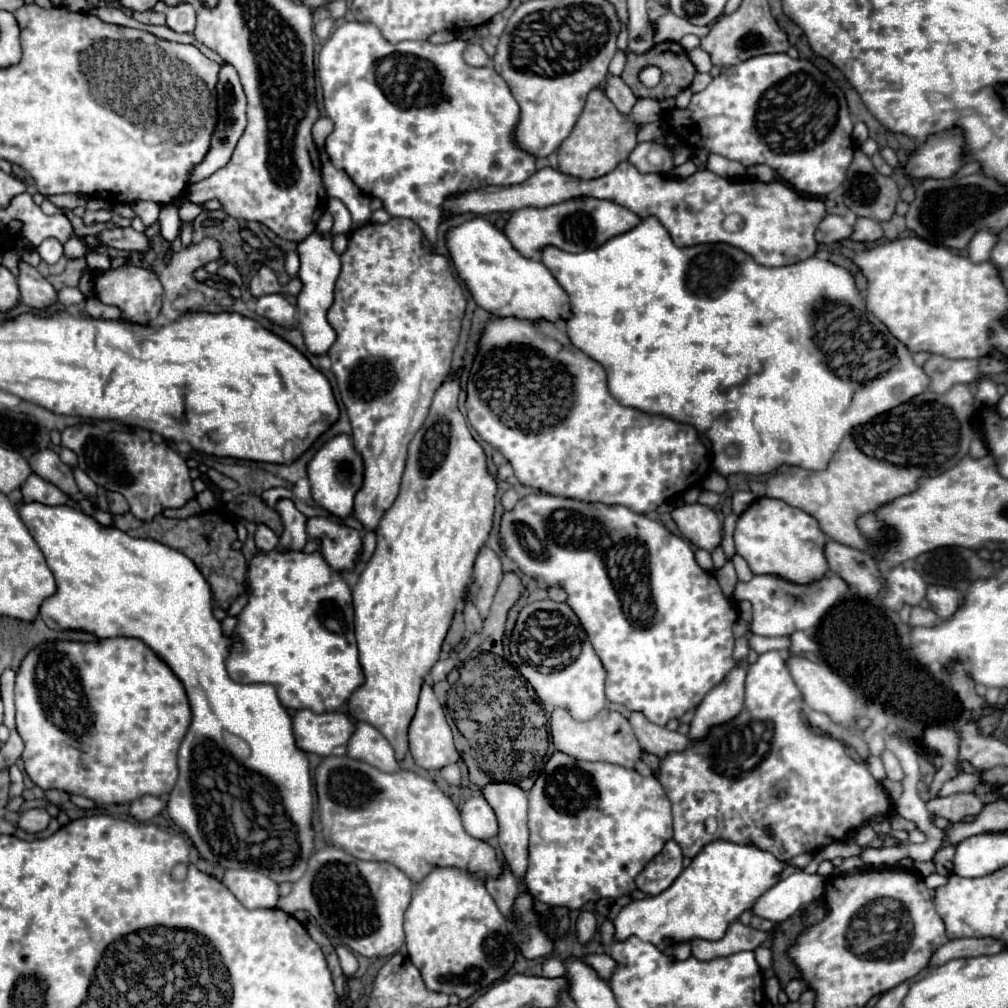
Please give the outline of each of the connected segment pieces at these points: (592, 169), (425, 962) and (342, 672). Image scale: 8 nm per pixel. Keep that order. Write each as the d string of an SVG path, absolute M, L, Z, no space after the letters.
M601 89L591 91L579 121L575 123L573 131L569 133L569 137L561 143L561 147L557 151L557 153L561 153L559 169L563 173L579 177L579 179L595 179L595 177L601 177L601 175L613 171L635 149L637 129L643 123L661 119L661 115L663 115L663 111L655 99L639 99L635 103L635 107L631 109L631 113L623 115L613 107L613 103L603 95Z
M449 867L433 869L433 873L429 873L423 881L415 885L411 905L405 913L405 935L409 959L419 969L427 989L445 995L457 995L461 1001L485 991L495 981L505 977L517 955L517 947L511 939L509 925L497 909L495 901L489 897L485 883L479 877Z
M277 549L263 555L263 553L257 553L253 557L253 561L249 563L249 569L247 569L247 585L251 589L249 593L249 603L247 607L239 613L239 625L237 629L233 631L233 635L239 639L227 659L227 671L231 675L233 681L237 683L269 683L277 689L277 695L279 695L279 701L283 707L291 709L291 711L299 711L299 709L313 709L315 713L327 713L327 711L337 711L347 699L349 695L353 693L353 689L357 689L357 685L361 685L361 667L359 667L359 661L357 661L357 643L355 643L355 637L353 637L353 605L351 605L351 589L349 585L345 583L345 579L335 571L331 569L325 559L321 557L319 551L315 551L313 555L305 555L301 551L289 551L289 553L279 553Z

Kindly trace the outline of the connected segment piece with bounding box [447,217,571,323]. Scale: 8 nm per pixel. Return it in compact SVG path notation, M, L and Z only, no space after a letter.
M475 217L471 221L461 223L455 229L449 229L449 233L447 233L447 249L451 253L451 259L453 259L453 265L455 265L457 273L459 273L459 277L469 287L475 303L479 307L483 307L485 311L489 311L491 315L525 319L529 323L537 323L537 321L553 321L553 323L557 323L557 321L571 319L569 297L561 289L561 285L557 285L557 281L549 273L549 269L545 269L545 265L539 259L527 259L521 253L517 253L517 249L513 249L513 245L509 243L509 239L495 225L491 225L487 219Z

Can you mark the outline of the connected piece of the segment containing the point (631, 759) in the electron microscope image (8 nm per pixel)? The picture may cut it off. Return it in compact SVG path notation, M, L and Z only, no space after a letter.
M553 709L551 735L553 735L553 745L557 751L569 753L571 757L577 757L581 761L607 761L613 765L635 769L635 765L641 761L641 755L643 755L643 749L631 729L629 719L609 709L603 709L591 721L577 721L565 709Z

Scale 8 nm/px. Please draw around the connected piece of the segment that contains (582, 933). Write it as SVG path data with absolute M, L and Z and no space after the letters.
M583 911L577 919L577 939L579 943L587 943L597 931L597 919L593 913L589 911Z

